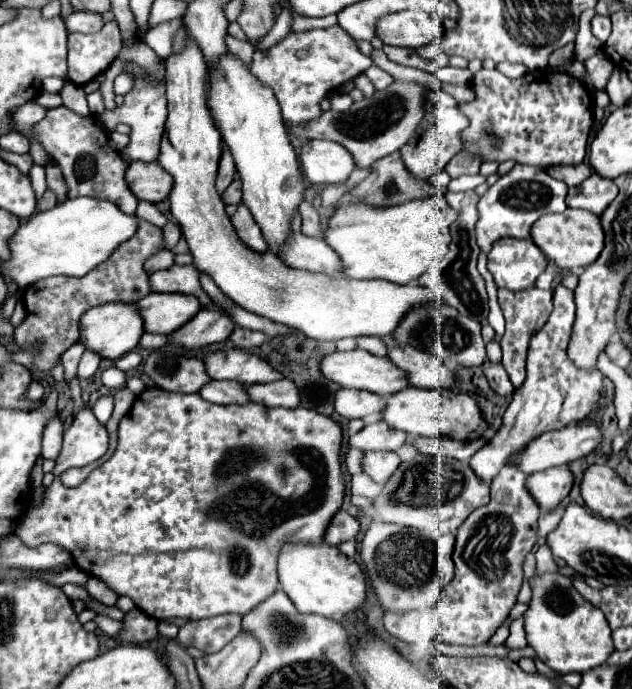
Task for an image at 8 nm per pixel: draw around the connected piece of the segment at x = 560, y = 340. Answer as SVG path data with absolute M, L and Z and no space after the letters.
M558 284L554 290L554 310L544 324L544 328L530 340L528 362L526 362L526 382L514 392L512 402L504 414L502 428L488 440L488 444L478 450L470 466L484 480L490 482L498 470L508 462L508 456L520 448L524 448L532 438L556 430L568 424L576 424L590 414L594 408L600 390L602 390L602 374L598 370L580 370L568 358L568 342L572 334L572 322L576 320L574 306L574 290Z

